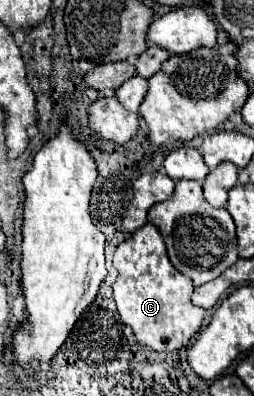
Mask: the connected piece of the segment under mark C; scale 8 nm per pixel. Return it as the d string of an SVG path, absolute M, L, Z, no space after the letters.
M152 224L138 228L132 238L124 240L114 252L114 266L118 278L114 282L114 302L124 324L134 330L140 344L158 350L172 352L190 344L192 336L202 328L204 308L192 304L192 282L182 276L168 260L164 240Z

